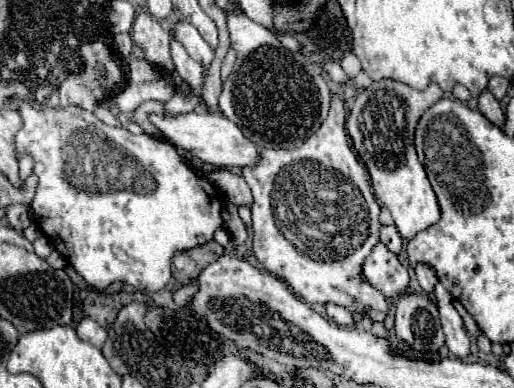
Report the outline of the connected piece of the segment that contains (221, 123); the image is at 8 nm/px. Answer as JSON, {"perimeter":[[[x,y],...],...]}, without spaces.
{"perimeter":[[[189,112],[189,114],[181,114],[181,116],[151,116],[151,122],[163,132],[163,136],[173,144],[173,146],[181,146],[187,152],[191,152],[193,156],[197,156],[199,160],[213,164],[217,168],[221,166],[237,166],[237,168],[245,168],[245,166],[257,166],[259,160],[259,148],[241,132],[241,128],[231,122],[227,116],[219,114],[219,112]]]}

